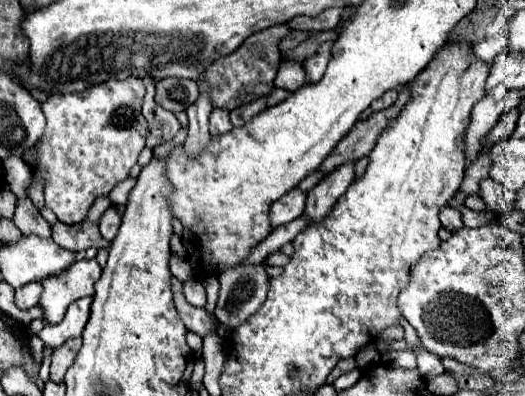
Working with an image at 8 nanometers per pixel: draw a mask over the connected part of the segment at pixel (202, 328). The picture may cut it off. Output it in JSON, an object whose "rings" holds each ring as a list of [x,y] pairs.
{"rings":[[[174,276],[171,278],[171,290],[173,293],[173,301],[186,329],[192,331],[192,333],[198,333],[198,335],[206,335],[214,325],[206,313],[206,309],[198,309],[198,307],[192,307],[190,303],[186,303],[186,299],[183,294],[184,282],[178,280]]]}

